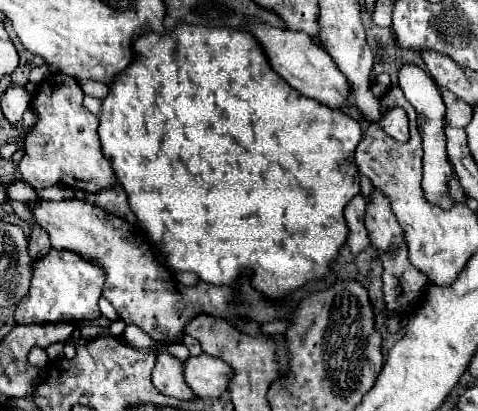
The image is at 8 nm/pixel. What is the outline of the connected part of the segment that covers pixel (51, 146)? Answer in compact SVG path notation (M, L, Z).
M51 76L41 82L37 96L31 102L39 116L37 126L25 142L25 158L19 162L19 172L33 188L49 188L63 184L83 192L99 192L117 186L115 172L101 154L97 140L97 118L83 106L83 90L71 76Z

